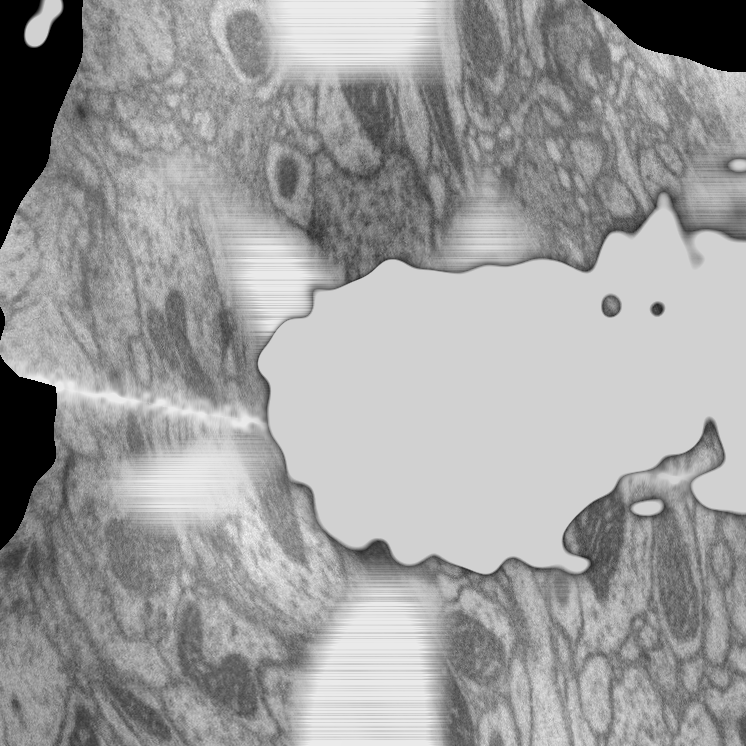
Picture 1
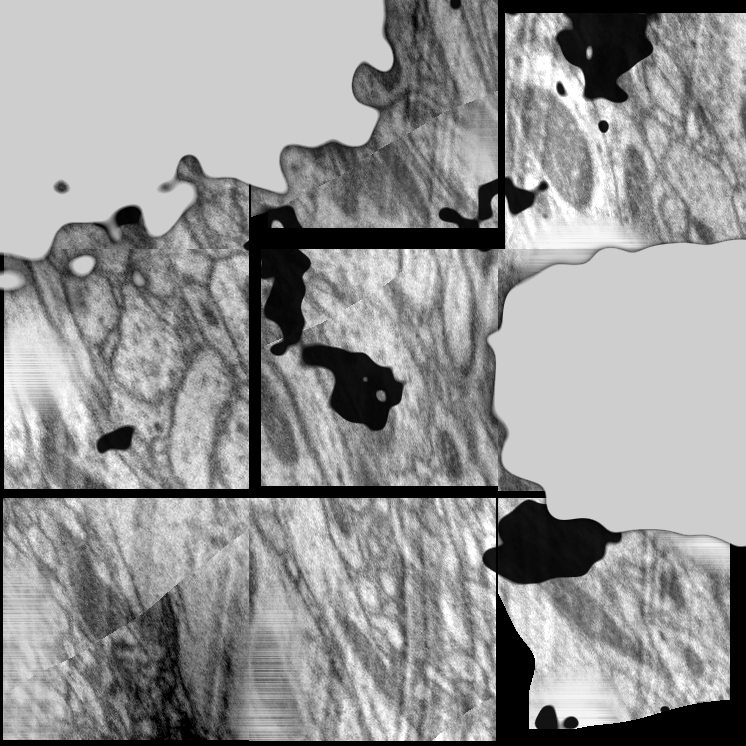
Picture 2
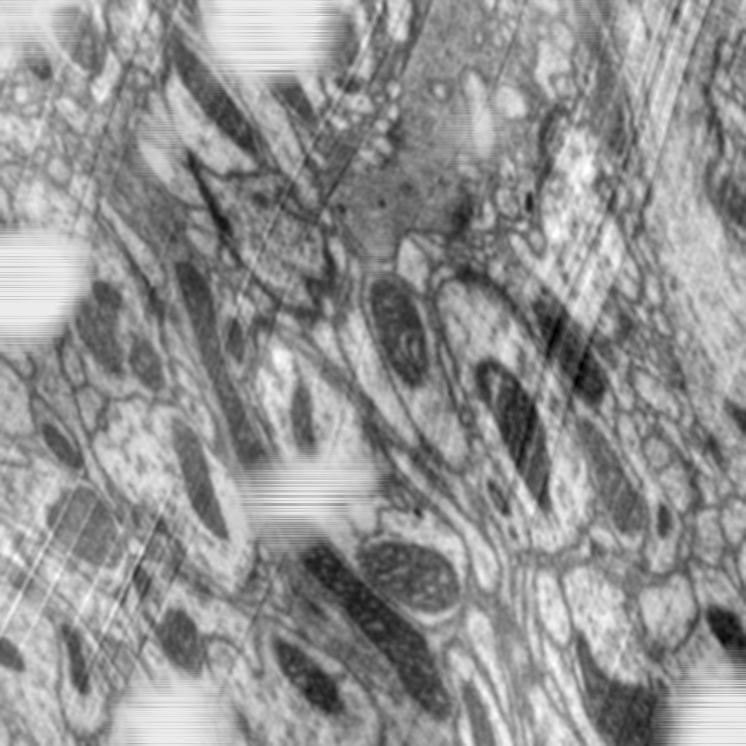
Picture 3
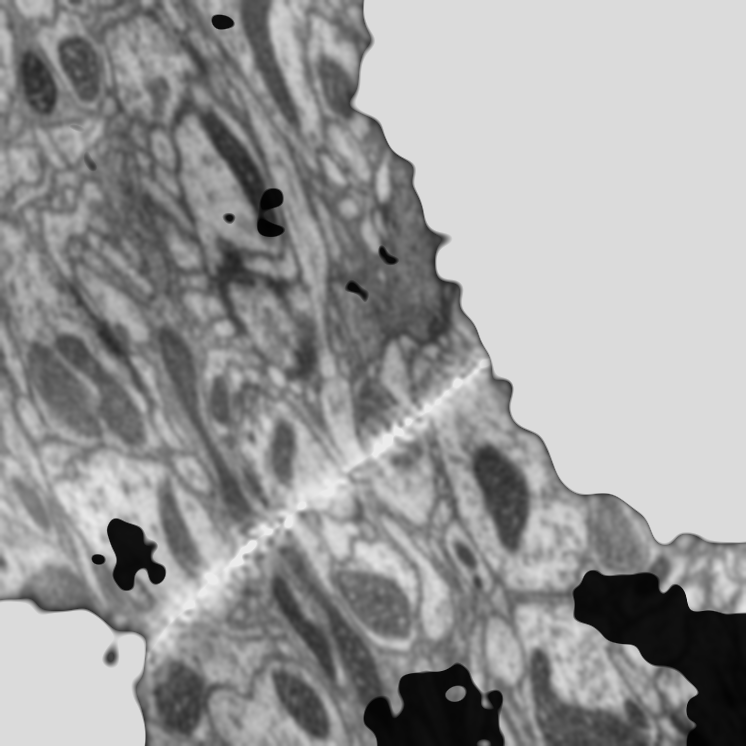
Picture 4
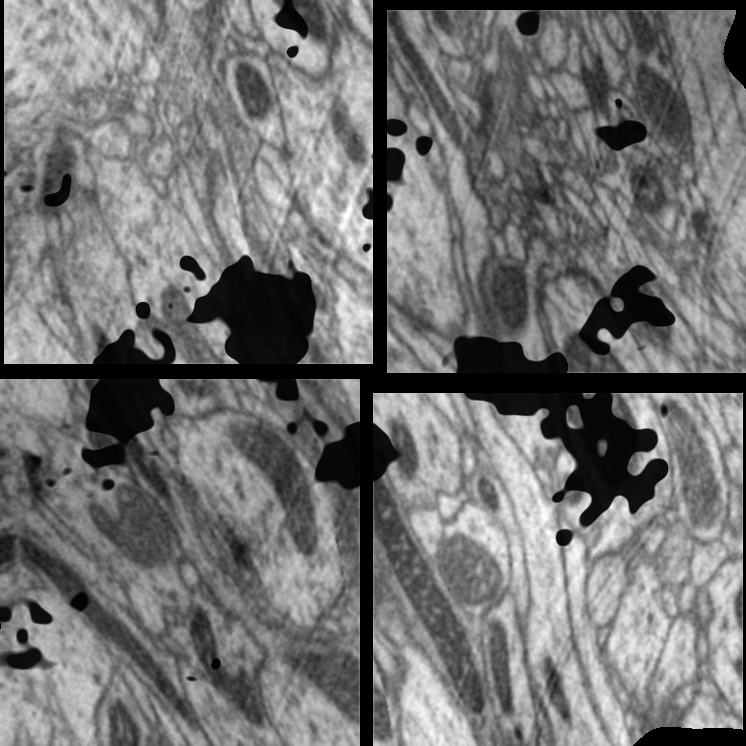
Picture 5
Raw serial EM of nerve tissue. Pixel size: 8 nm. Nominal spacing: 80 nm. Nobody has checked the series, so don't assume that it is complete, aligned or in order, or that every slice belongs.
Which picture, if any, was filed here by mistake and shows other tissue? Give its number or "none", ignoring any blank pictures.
none

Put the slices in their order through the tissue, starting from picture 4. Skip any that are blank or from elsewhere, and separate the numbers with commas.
4, 3, 1, 5, 2

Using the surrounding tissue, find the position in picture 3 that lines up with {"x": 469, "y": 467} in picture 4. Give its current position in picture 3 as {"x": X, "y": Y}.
{"x": 476, "y": 389}

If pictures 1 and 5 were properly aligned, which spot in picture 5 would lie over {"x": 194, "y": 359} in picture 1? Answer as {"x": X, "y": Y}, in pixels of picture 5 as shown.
{"x": 205, "y": 346}

